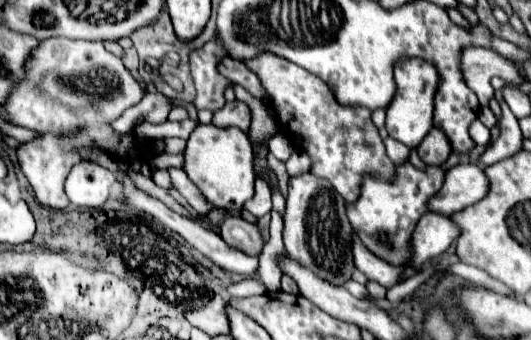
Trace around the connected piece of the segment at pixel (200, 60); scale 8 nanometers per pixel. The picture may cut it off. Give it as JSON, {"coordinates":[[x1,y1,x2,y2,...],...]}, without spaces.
{"coordinates":[[217,34,201,48,189,52,189,66,197,88,197,96,193,100,195,110,215,112,225,104,223,92,227,86,233,86,233,82,219,72,219,64,227,56,229,50,225,50,225,44,217,38]]}

